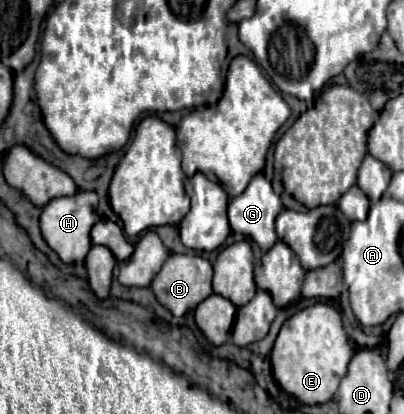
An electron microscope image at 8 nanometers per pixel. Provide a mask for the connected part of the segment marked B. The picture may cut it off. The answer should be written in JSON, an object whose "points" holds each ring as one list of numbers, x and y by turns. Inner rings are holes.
{"points":[[170,255,162,265,160,273,152,281,152,291,156,299,176,317,182,317,186,311,194,309,202,299,212,293,212,265,198,255]]}

